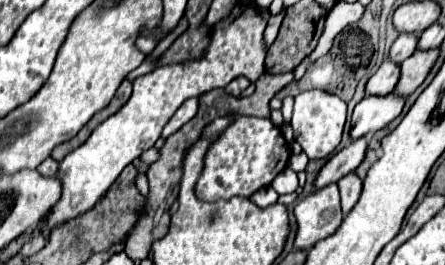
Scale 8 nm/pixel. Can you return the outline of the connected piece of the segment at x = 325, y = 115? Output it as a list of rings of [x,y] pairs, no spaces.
[[[306,90],[300,92],[294,100],[294,114],[292,114],[294,138],[308,154],[308,158],[330,156],[334,148],[340,144],[344,122],[346,122],[346,102],[336,94],[330,94],[326,90]]]

